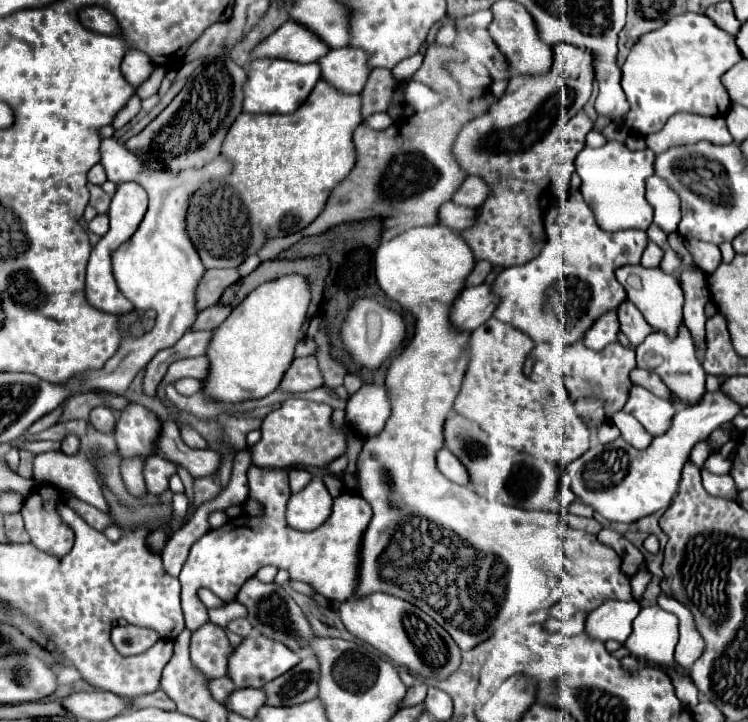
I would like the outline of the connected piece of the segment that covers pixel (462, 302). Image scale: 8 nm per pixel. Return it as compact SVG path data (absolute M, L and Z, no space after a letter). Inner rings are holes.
M490 284L466 286L452 306L450 320L456 328L472 332L488 318L492 318L498 304L500 304L500 298L492 292Z

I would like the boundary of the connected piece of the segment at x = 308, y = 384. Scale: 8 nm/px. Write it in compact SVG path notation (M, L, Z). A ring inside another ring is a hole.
M314 356L296 358L290 370L286 372L284 380L280 382L280 390L288 390L288 392L306 392L322 386L324 386L324 378L318 368L318 360Z

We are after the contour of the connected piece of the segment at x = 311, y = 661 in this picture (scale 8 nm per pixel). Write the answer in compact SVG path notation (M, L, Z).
M304 656L292 670L264 686L264 690L268 690L268 706L292 706L316 698L318 678L320 664L316 656Z

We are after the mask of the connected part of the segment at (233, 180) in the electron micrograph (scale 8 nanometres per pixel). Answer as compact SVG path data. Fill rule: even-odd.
M318 80L304 106L292 114L240 114L236 118L222 148L222 154L234 162L234 172L224 178L224 182L240 194L240 200L248 208L254 250L258 250L268 238L288 236L304 230L324 210L330 192L344 180L344 176L350 174L356 164L352 132L362 122L360 110L360 94L344 94L326 80Z

